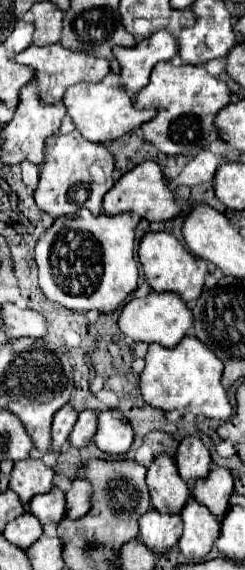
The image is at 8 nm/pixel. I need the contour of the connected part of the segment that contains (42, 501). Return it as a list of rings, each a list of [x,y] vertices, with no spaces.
[[[53,487],[49,493],[33,497],[33,501],[29,503],[29,513],[35,515],[41,525],[59,523],[65,517],[65,493]]]

